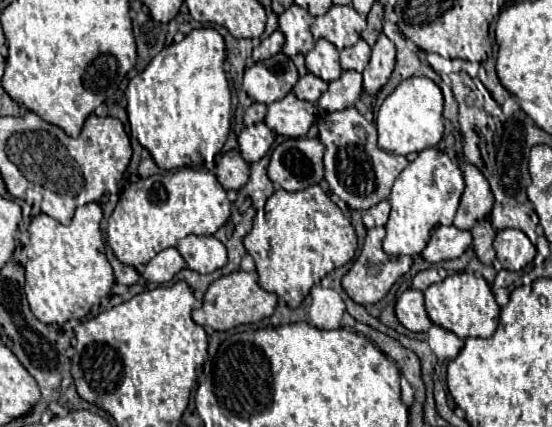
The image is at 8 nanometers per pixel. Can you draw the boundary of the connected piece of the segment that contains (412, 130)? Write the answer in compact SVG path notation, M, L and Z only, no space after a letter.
M425 76L403 80L381 104L375 124L379 132L379 146L387 152L405 156L409 152L421 152L437 146L443 136L443 94L439 86Z

